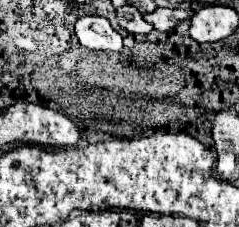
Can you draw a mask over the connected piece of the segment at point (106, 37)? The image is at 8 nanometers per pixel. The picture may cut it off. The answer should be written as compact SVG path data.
M79 17L75 23L75 35L81 45L91 51L121 51L123 47L123 37L111 27L105 17Z

